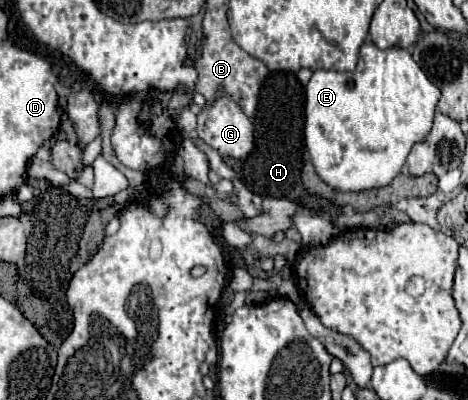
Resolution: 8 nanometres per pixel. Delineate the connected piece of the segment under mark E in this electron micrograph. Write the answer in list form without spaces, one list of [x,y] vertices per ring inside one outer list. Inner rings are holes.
[[[364,42],[352,74],[314,70],[306,84],[304,138],[316,174],[340,192],[388,186],[402,172],[412,146],[426,140],[438,100],[438,88],[402,48],[378,50]]]

